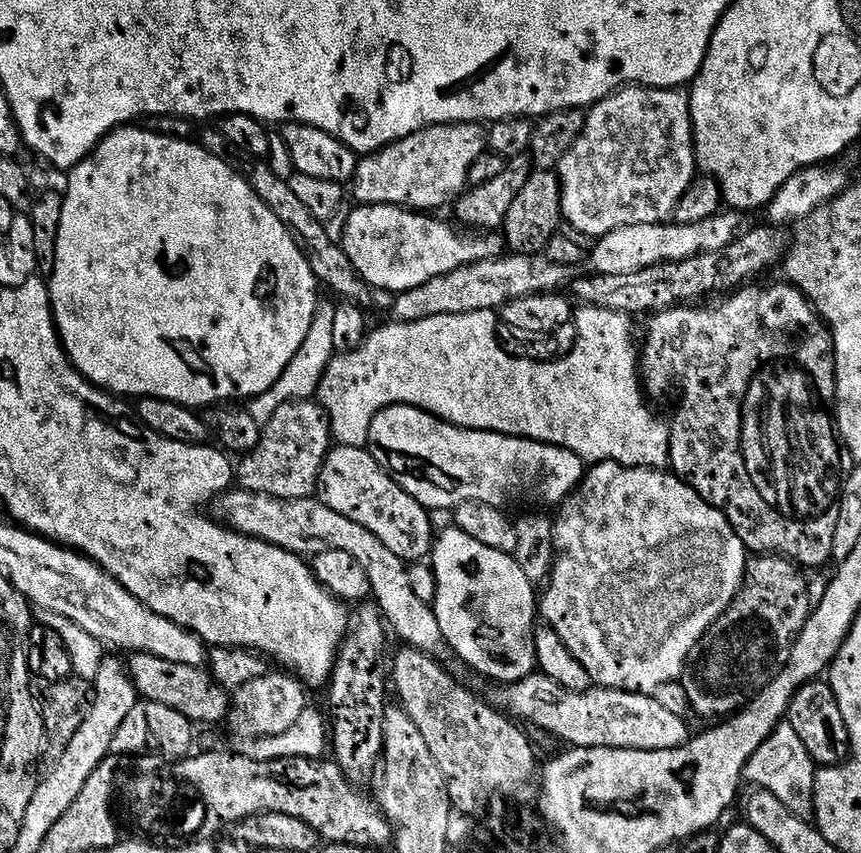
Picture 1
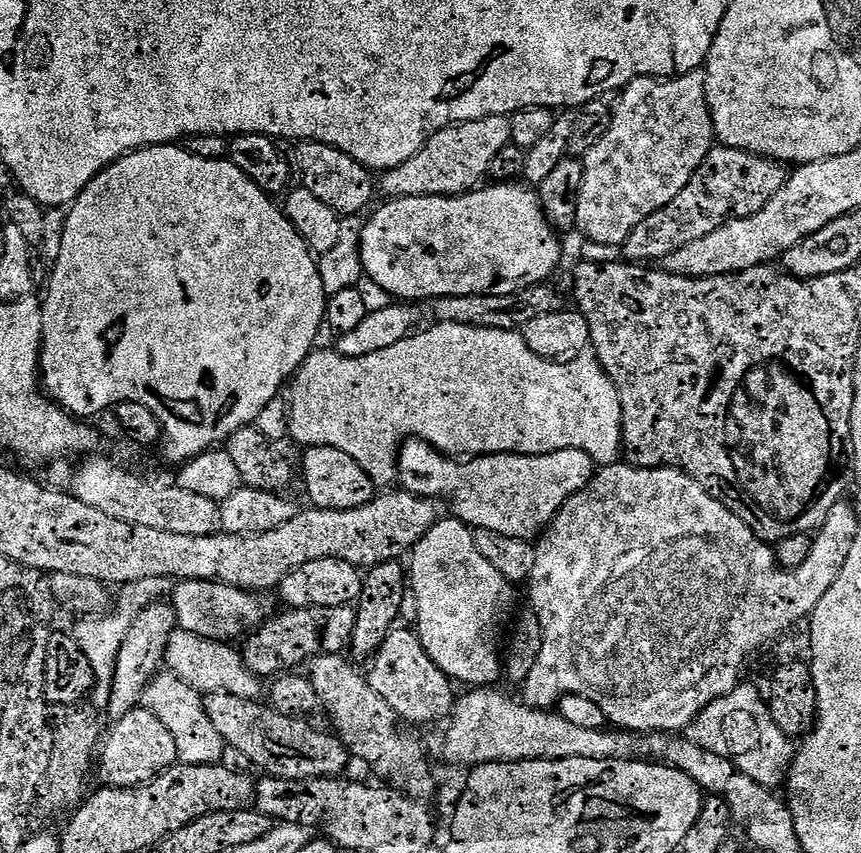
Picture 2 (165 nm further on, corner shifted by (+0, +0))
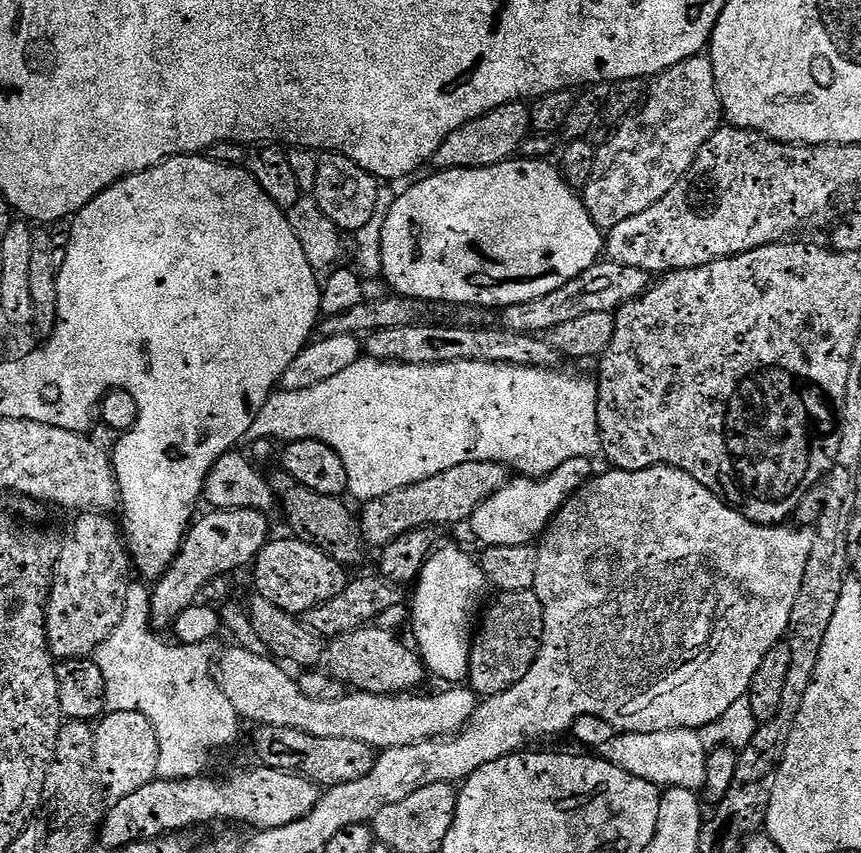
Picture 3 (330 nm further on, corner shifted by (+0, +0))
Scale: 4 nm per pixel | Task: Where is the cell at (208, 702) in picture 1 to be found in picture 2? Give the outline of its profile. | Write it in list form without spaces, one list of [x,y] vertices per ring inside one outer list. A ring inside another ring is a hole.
[[[209,692],[204,696],[204,709],[218,734],[222,734],[225,745],[257,764],[261,773],[283,780],[322,780],[339,777],[350,761],[348,747],[339,735],[319,732],[307,719],[282,714],[260,700]]]

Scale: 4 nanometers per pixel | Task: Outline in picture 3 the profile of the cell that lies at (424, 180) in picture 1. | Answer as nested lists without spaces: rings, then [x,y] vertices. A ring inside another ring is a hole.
[[[517,102],[515,104],[503,104],[494,110],[490,110],[484,116],[474,118],[474,122],[466,122],[454,134],[438,146],[433,154],[431,163],[437,169],[446,168],[485,168],[502,163],[503,160],[513,159],[519,153],[520,144],[529,136],[530,125],[528,122],[528,104]]]

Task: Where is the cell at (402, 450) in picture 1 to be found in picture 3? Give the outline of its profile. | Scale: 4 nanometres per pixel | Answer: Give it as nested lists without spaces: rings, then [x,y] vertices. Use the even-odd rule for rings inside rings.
[[[570,458],[570,462],[562,462],[548,476],[529,478],[517,475],[503,484],[478,510],[474,510],[470,521],[472,532],[481,540],[481,545],[494,546],[526,546],[535,545],[544,534],[544,529],[552,523],[552,519],[560,512],[560,507],[574,493],[588,483],[594,475],[593,461],[589,458]]]

